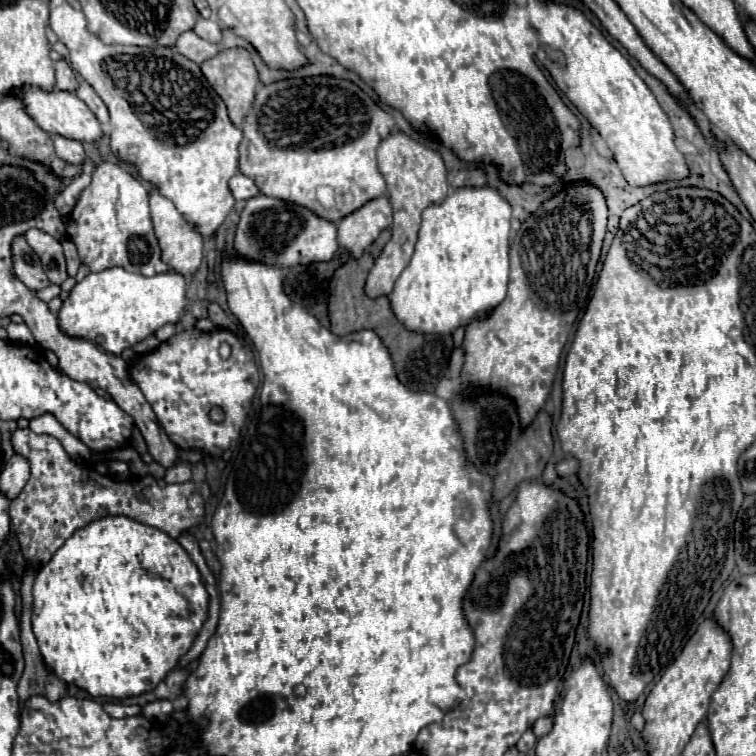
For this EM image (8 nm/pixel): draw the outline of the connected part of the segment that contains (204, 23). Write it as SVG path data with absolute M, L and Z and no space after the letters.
M200 18L194 26L194 32L200 36L200 38L206 38L206 42L214 42L218 44L220 42L220 36L222 36L222 30L220 30L220 24L214 20L214 18Z

